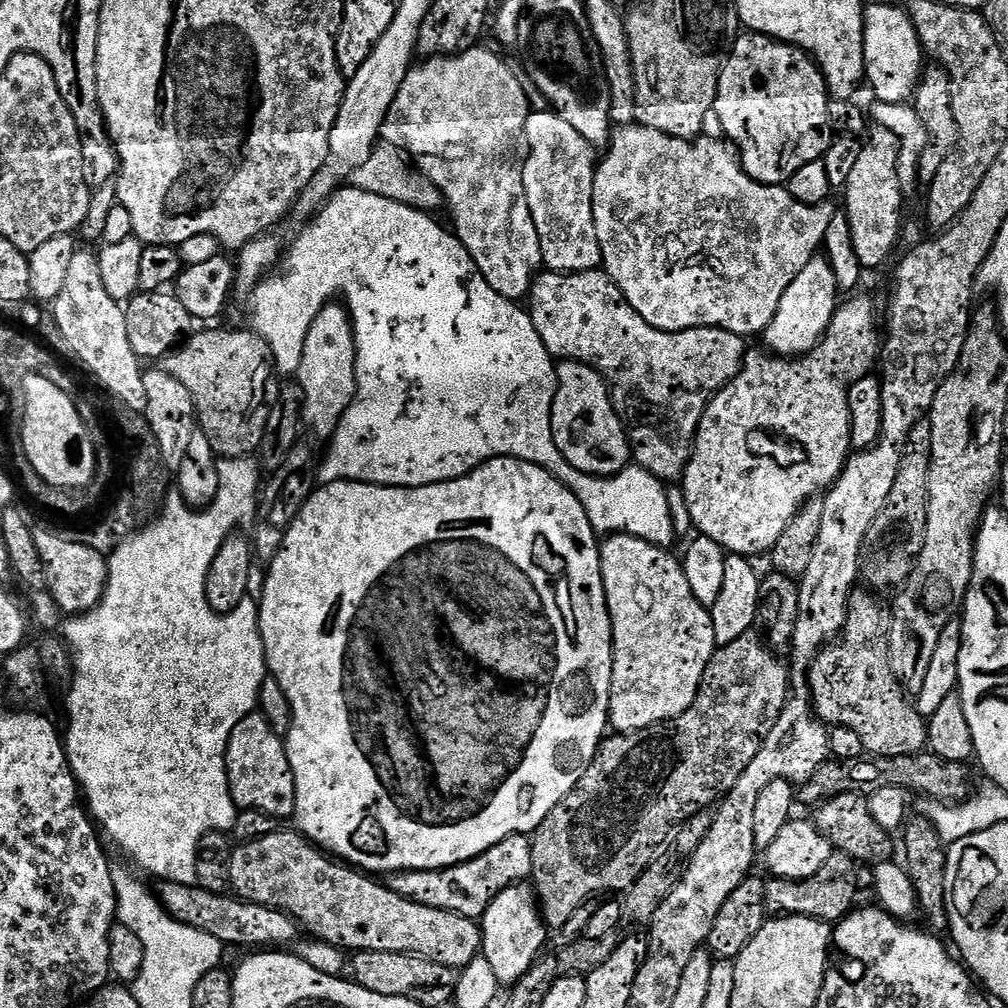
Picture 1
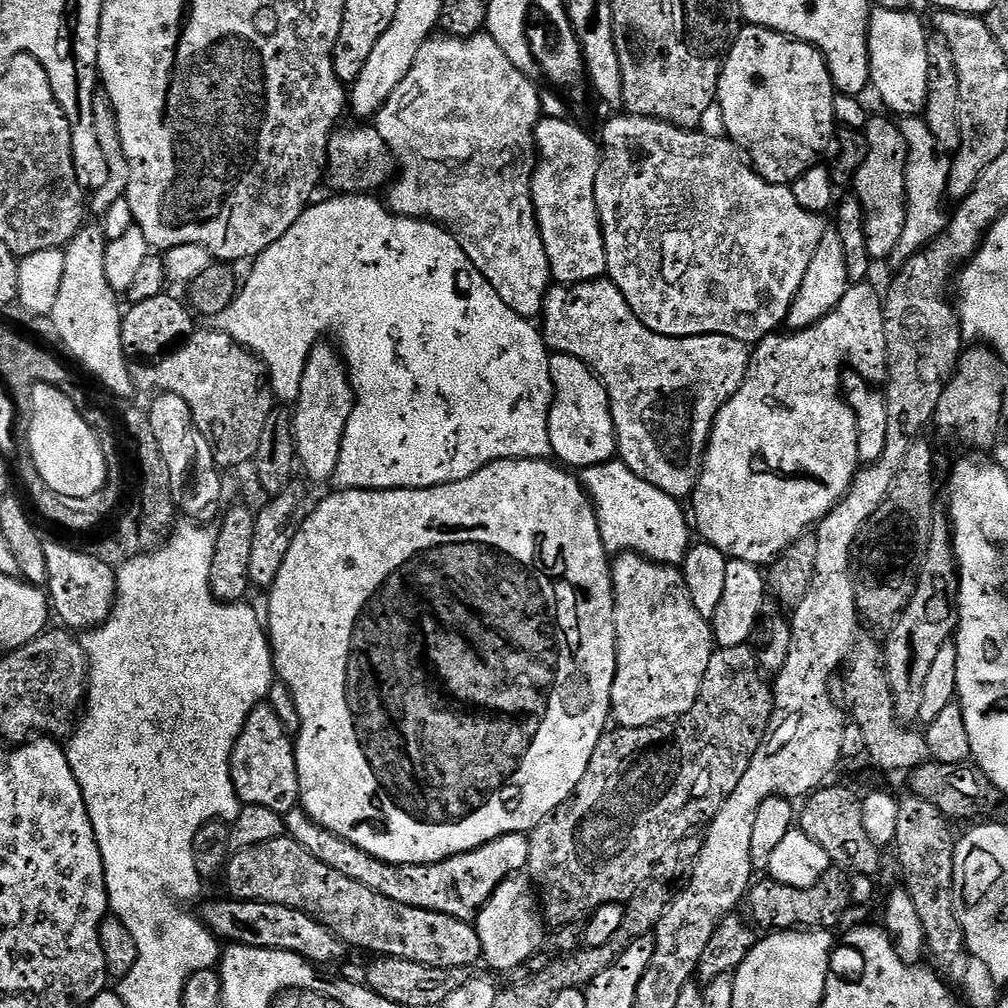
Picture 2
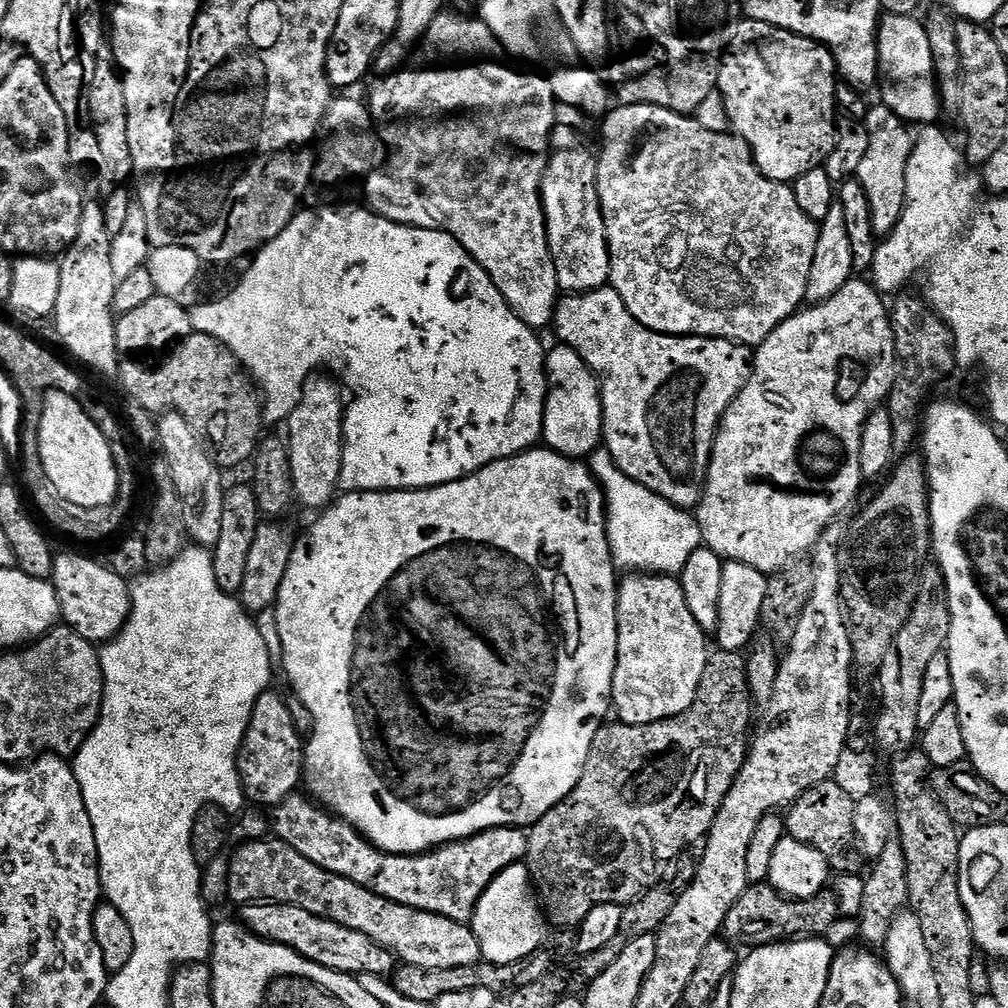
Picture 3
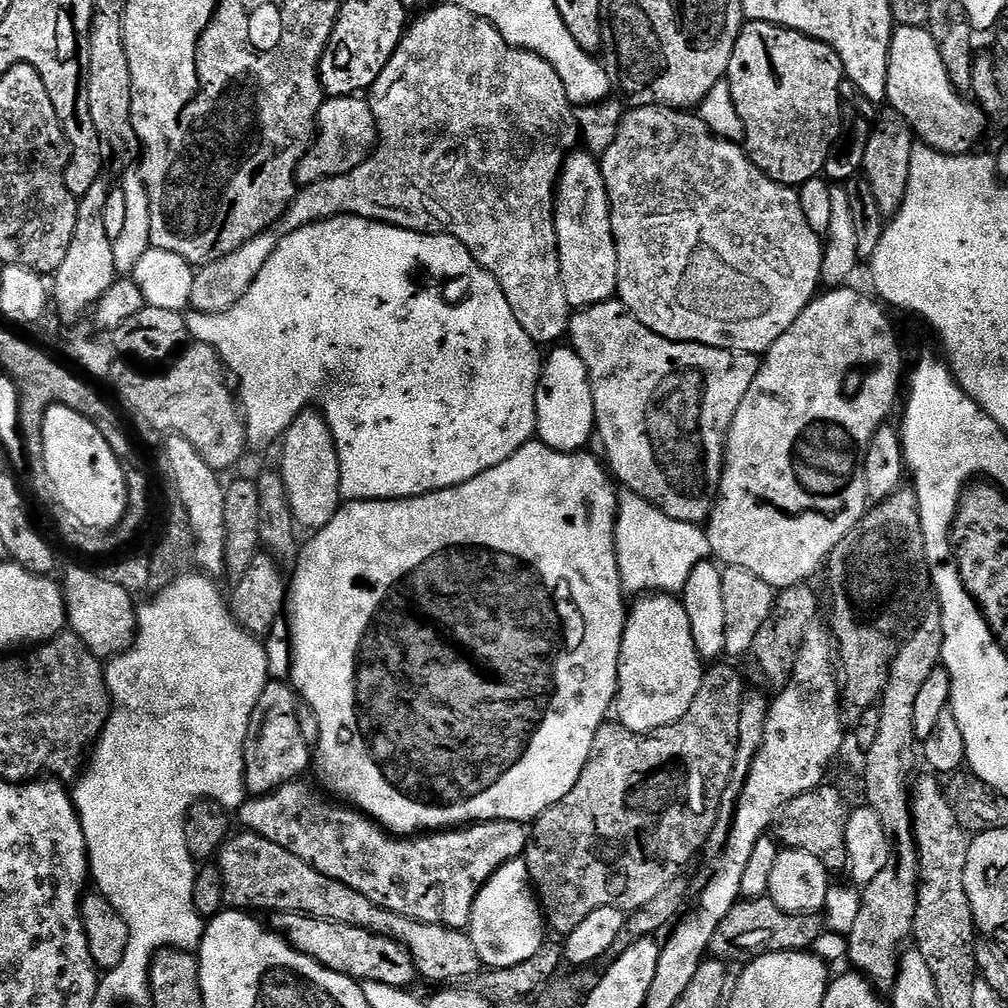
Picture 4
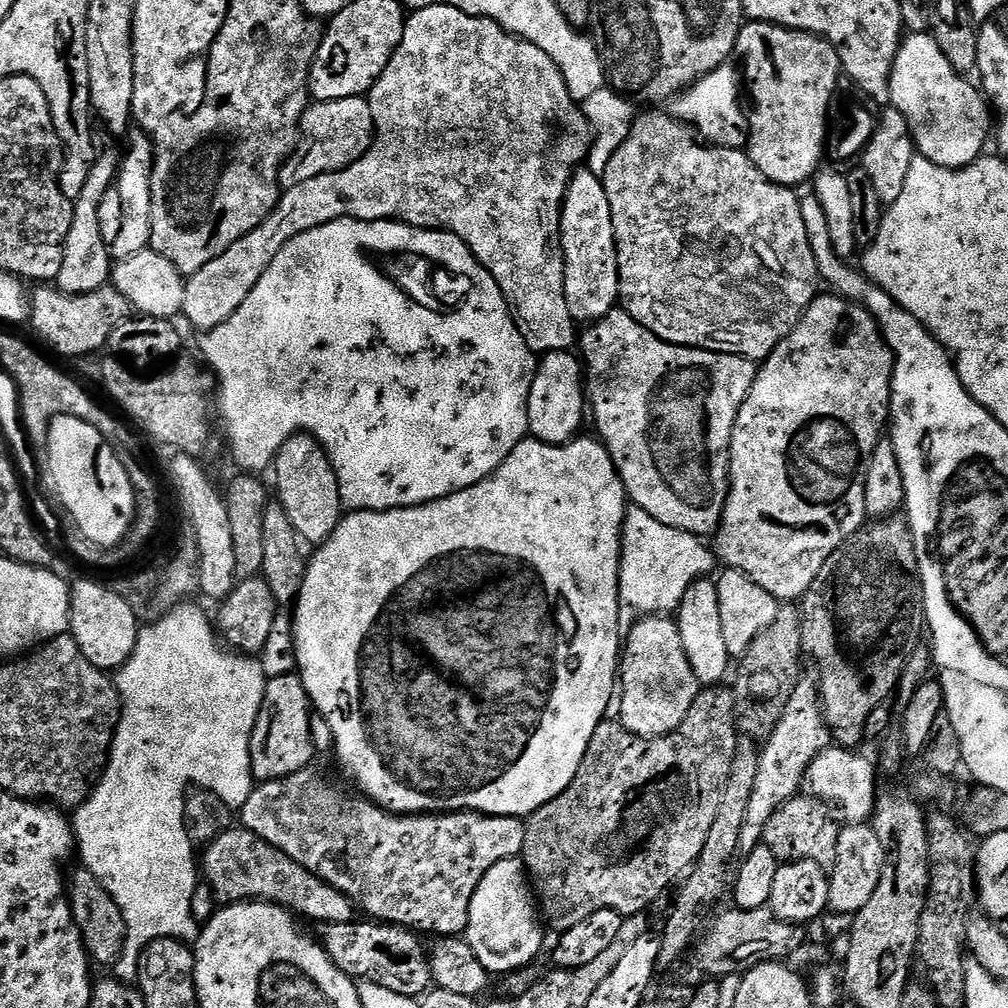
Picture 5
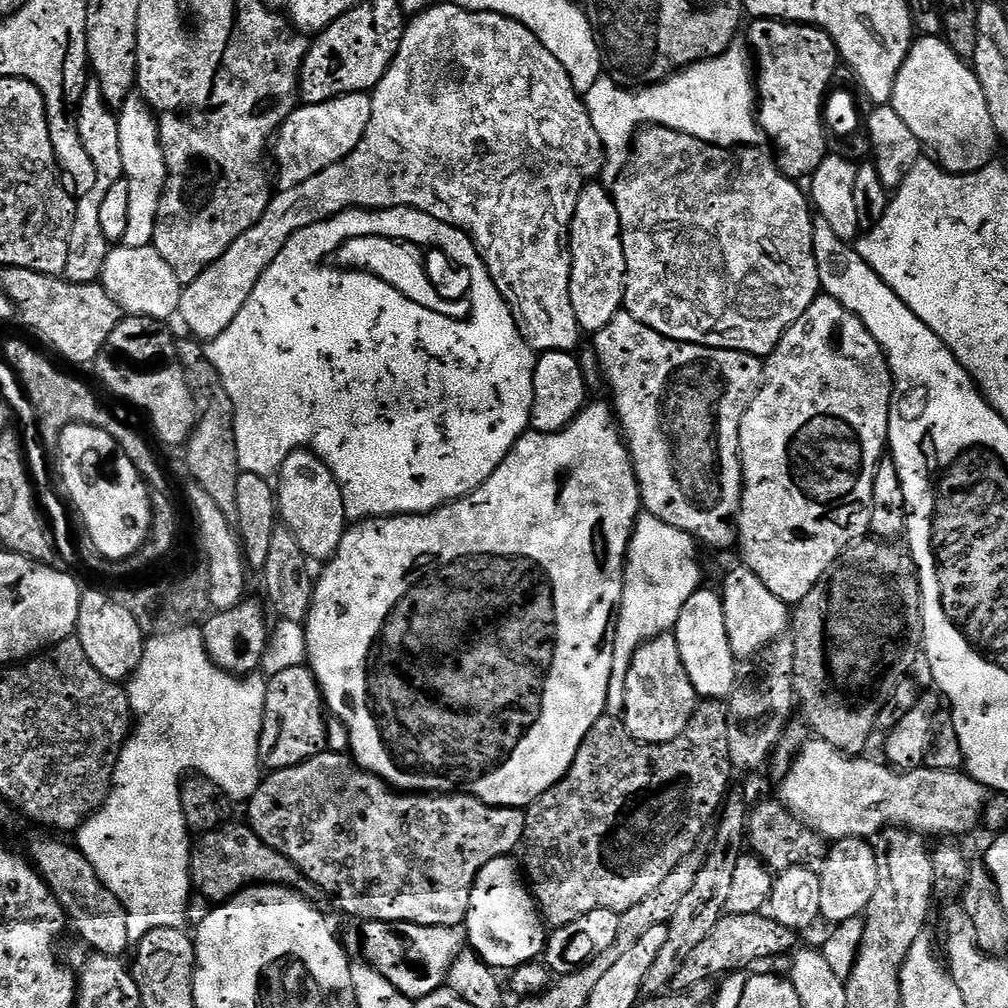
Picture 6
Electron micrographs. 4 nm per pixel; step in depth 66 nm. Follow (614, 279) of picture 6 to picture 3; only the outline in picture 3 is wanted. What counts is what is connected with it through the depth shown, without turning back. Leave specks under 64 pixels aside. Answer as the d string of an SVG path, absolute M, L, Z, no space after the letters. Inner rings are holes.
M553 127L548 168L544 172L544 184L540 188L550 254L554 258L554 270L558 274L561 293L564 294L595 292L596 289L605 287L612 275L612 254L608 250L604 215L600 209L598 186L596 185L598 182L597 157L586 145L580 144L576 136L579 135L575 128Z

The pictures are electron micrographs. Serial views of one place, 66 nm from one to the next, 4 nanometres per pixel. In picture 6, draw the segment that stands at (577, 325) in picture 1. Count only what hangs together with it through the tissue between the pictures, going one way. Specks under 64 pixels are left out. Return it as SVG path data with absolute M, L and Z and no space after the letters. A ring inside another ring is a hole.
M623 310L614 318L610 318L610 323L602 326L600 332L595 333L594 340L596 340L596 360L600 363L600 372L604 375L609 390L612 391L610 403L614 409L616 423L624 437L624 443L628 445L628 456L632 460L632 468L636 471L643 511L650 513L654 518L662 518L662 522L690 534L692 539L701 545L709 544L712 548L728 548L732 544L733 547L737 543L734 521L740 509L740 499L744 489L744 475L740 461L740 427L750 402L754 402L758 390L764 385L765 361L759 356L751 356L738 350L707 348L701 344L679 344L677 340L666 338L650 326L638 322L638 318L634 318L629 312Z

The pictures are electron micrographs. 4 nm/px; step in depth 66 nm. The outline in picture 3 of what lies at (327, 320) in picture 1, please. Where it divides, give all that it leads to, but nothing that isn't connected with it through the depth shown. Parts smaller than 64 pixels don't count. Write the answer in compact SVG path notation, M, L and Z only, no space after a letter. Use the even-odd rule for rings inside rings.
M316 374L306 382L296 409L286 421L292 491L299 503L301 500L306 507L315 510L327 508L337 495L344 449L344 400L340 398L342 390L335 379L332 381L327 378L332 379L324 374Z

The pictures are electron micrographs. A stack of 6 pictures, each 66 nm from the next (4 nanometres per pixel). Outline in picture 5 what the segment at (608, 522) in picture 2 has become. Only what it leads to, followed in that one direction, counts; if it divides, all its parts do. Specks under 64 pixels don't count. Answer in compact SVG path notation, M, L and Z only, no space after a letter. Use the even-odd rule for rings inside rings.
M632 506L624 515L624 534L620 538L620 623L631 626L637 620L657 614L672 614L679 609L686 590L694 581L707 577L708 571L718 564L713 549L699 536L662 526L658 518L650 518L646 510Z

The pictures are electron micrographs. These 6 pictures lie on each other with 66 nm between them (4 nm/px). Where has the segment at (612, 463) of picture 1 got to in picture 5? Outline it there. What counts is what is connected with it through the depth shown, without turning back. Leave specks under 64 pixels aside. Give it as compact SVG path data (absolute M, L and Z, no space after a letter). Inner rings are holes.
M571 351L543 353L530 386L528 431L535 439L547 444L568 443L581 431L579 428L584 420L584 412L586 416L586 376L581 361L572 355Z

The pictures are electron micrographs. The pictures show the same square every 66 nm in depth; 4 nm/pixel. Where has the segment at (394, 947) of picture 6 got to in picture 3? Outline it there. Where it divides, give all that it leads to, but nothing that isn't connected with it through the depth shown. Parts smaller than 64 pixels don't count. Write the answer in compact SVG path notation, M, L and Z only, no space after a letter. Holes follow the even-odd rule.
M246 904L239 909L239 923L259 940L268 940L272 944L281 944L294 950L302 958L314 962L323 968L340 972L343 976L391 977L398 961L390 950L378 946L366 934L358 934L358 930L350 930L350 926L338 926L338 922L330 922L326 918L318 918L318 914L310 914L310 910L302 910L302 906L289 904Z

